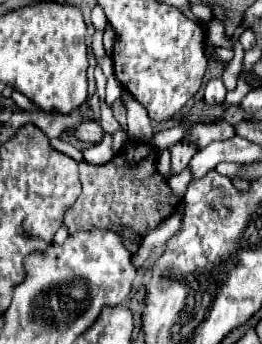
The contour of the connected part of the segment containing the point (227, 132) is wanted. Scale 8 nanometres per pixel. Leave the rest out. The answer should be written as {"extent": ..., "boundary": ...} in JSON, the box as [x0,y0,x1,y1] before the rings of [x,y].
{"extent":[185,121,235,149],"boundary":[[[227,121],[219,123],[197,123],[191,125],[185,133],[185,139],[195,143],[197,149],[203,149],[211,141],[221,141],[221,139],[233,139],[235,137],[235,127],[229,125]]]}

